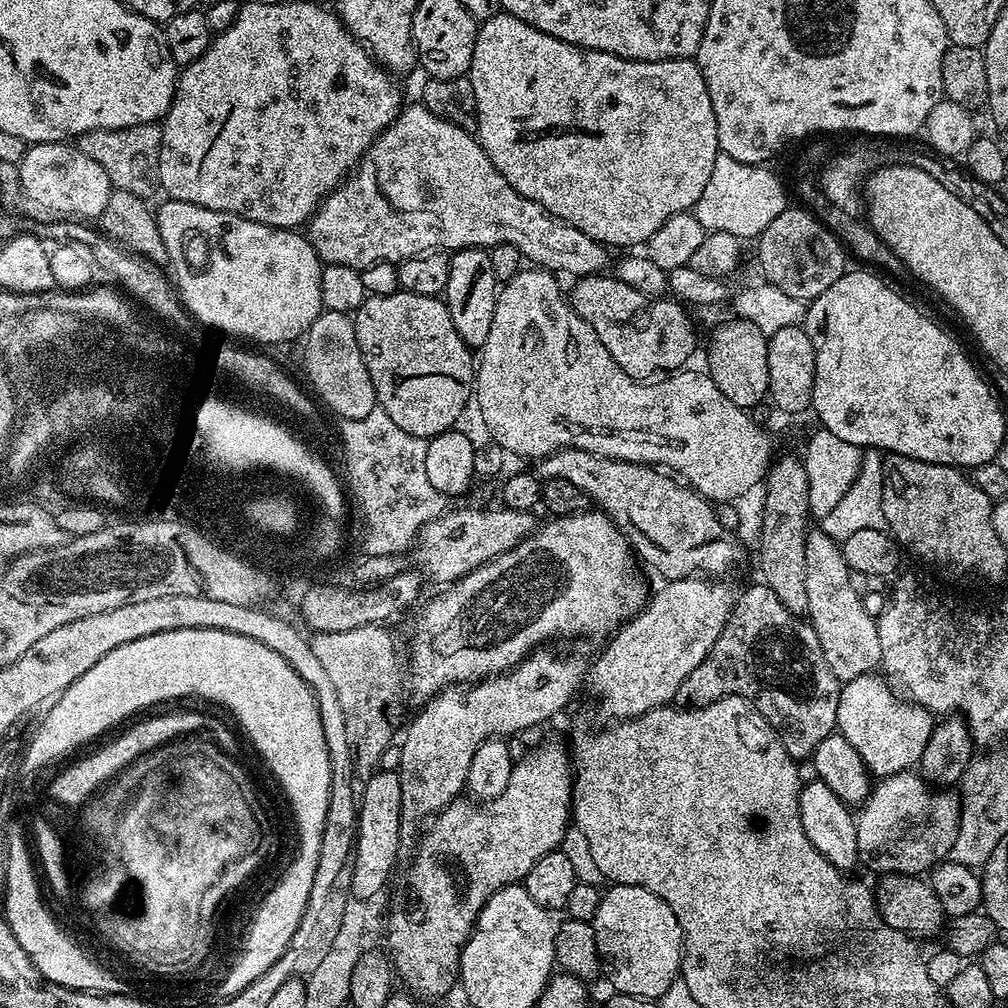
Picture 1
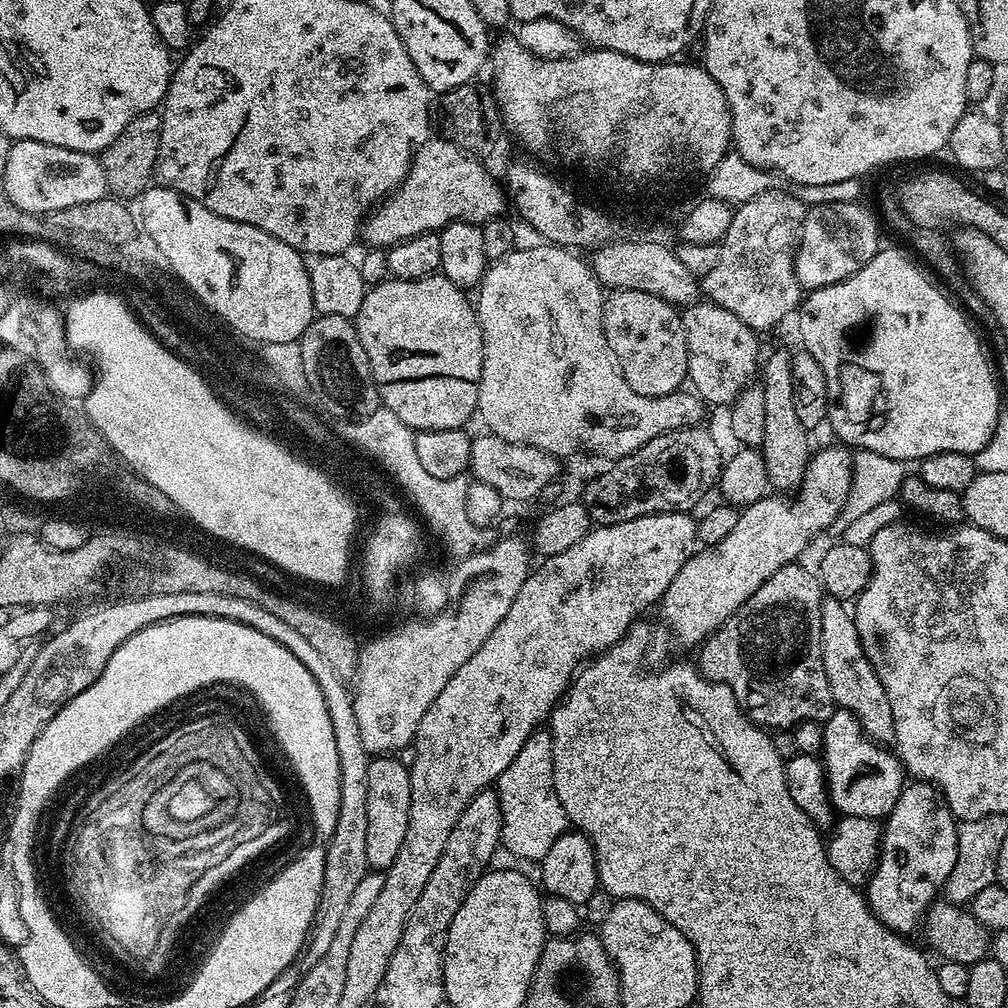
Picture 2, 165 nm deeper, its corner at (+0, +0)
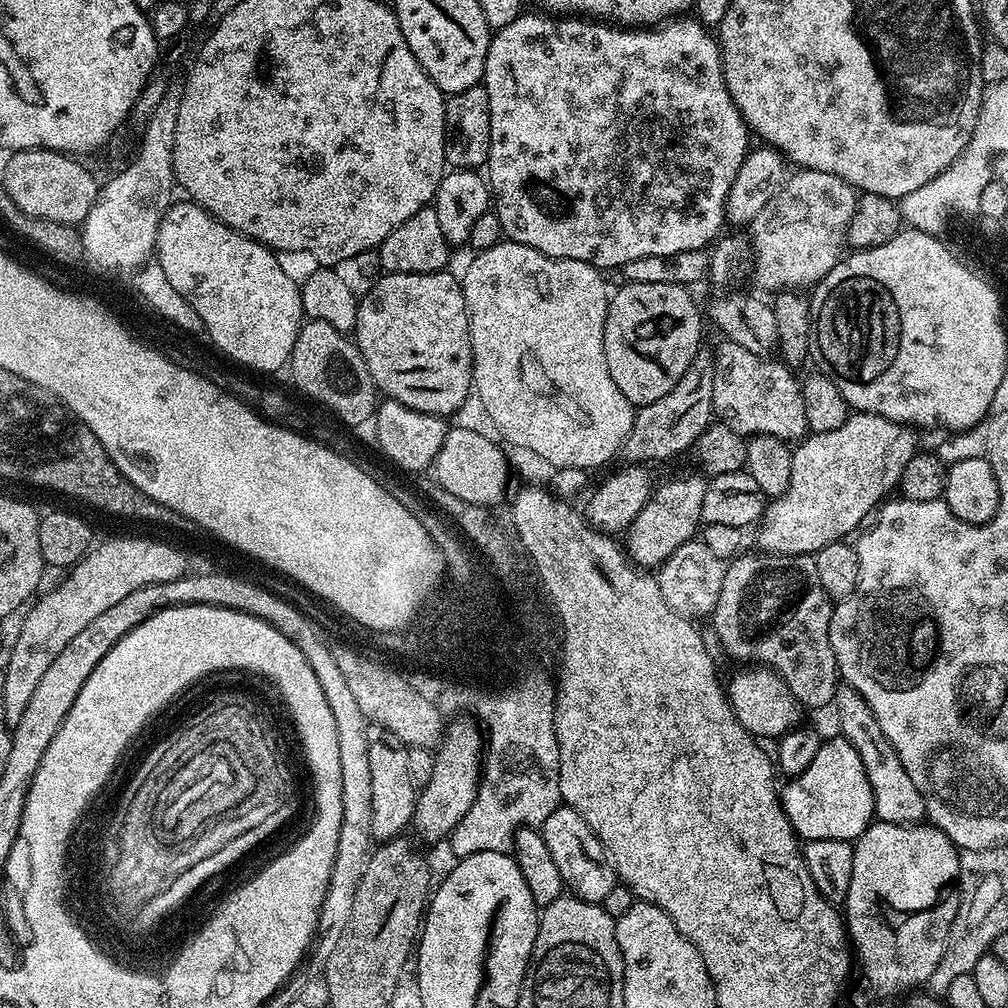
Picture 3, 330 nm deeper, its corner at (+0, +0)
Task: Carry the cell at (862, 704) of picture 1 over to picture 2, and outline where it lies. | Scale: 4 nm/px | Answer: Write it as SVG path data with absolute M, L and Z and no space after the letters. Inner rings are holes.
M837 710L829 720L823 721L822 727L824 775L828 777L828 796L833 809L840 816L883 821L894 810L894 802L898 802L906 783L899 756L871 740L852 712Z

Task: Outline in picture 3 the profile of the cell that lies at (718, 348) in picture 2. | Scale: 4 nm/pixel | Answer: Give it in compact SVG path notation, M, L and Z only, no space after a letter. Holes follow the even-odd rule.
M724 342L719 349L715 349L714 390L712 410L719 423L730 426L739 436L773 436L785 442L796 442L808 432L806 422L806 406L800 389L801 381L791 367L783 362L771 364L771 359L750 354L742 346L731 342Z

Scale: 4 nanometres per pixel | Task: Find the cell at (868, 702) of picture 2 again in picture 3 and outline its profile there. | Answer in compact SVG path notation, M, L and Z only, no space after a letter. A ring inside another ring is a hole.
M841 683L836 690L834 709L836 720L840 723L839 735L851 742L854 750L858 750L858 758L862 758L862 766L866 770L866 778L870 778L870 790L874 790L874 810L876 820L885 820L895 824L919 824L925 819L924 799L910 782L910 774L906 774L906 766L898 759L898 750L890 746L890 738L882 734L882 726L878 726L878 718L874 718L874 710L866 706L866 698L858 694L850 685Z

